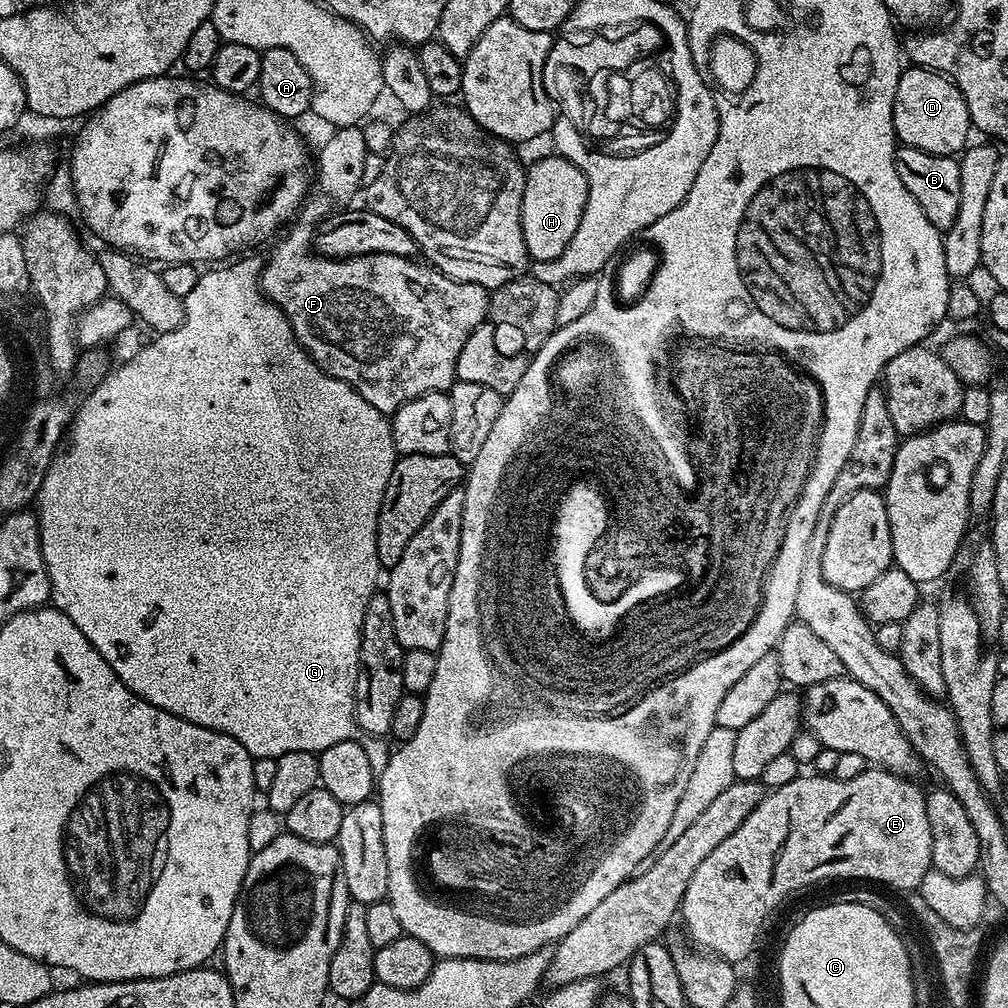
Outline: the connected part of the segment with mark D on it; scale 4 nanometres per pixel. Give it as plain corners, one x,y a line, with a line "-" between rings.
905,67
900,74
892,114
903,131
905,128
908,132
916,132
916,136
906,140
907,147
921,148
935,156
956,156
963,153
969,143
972,119
966,110
966,98
962,98
958,86
941,72

